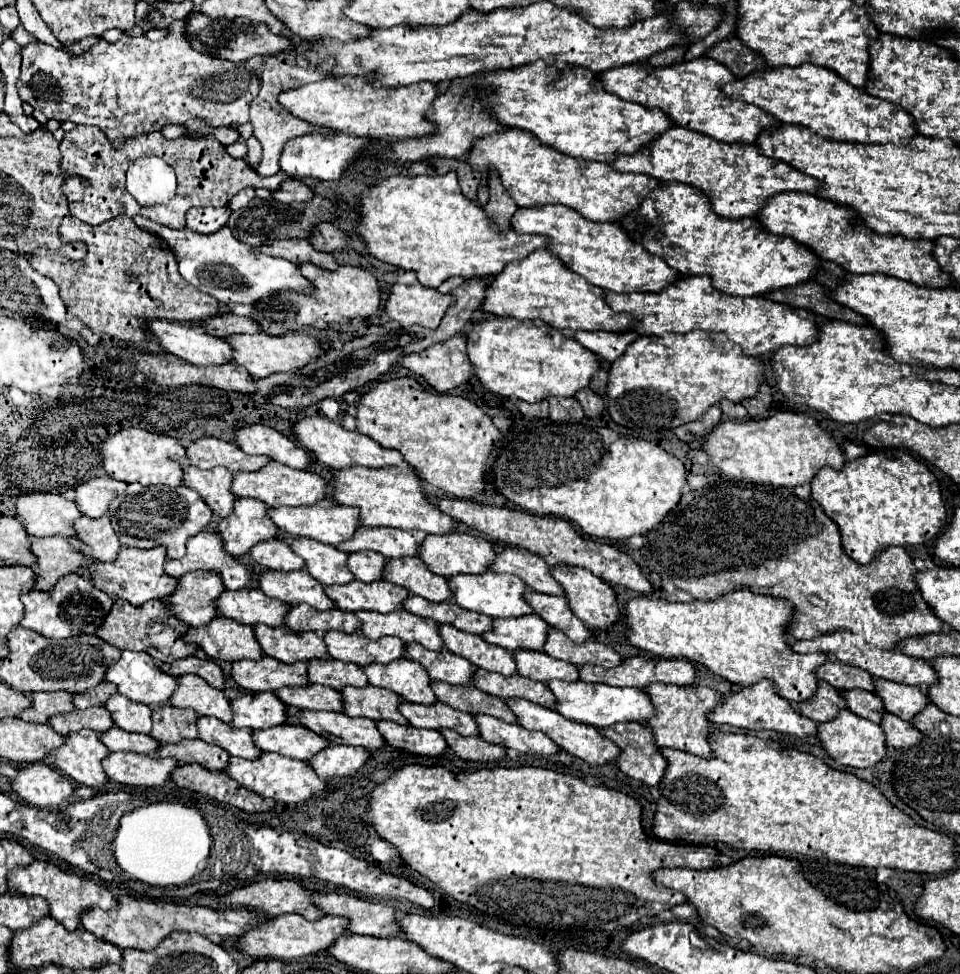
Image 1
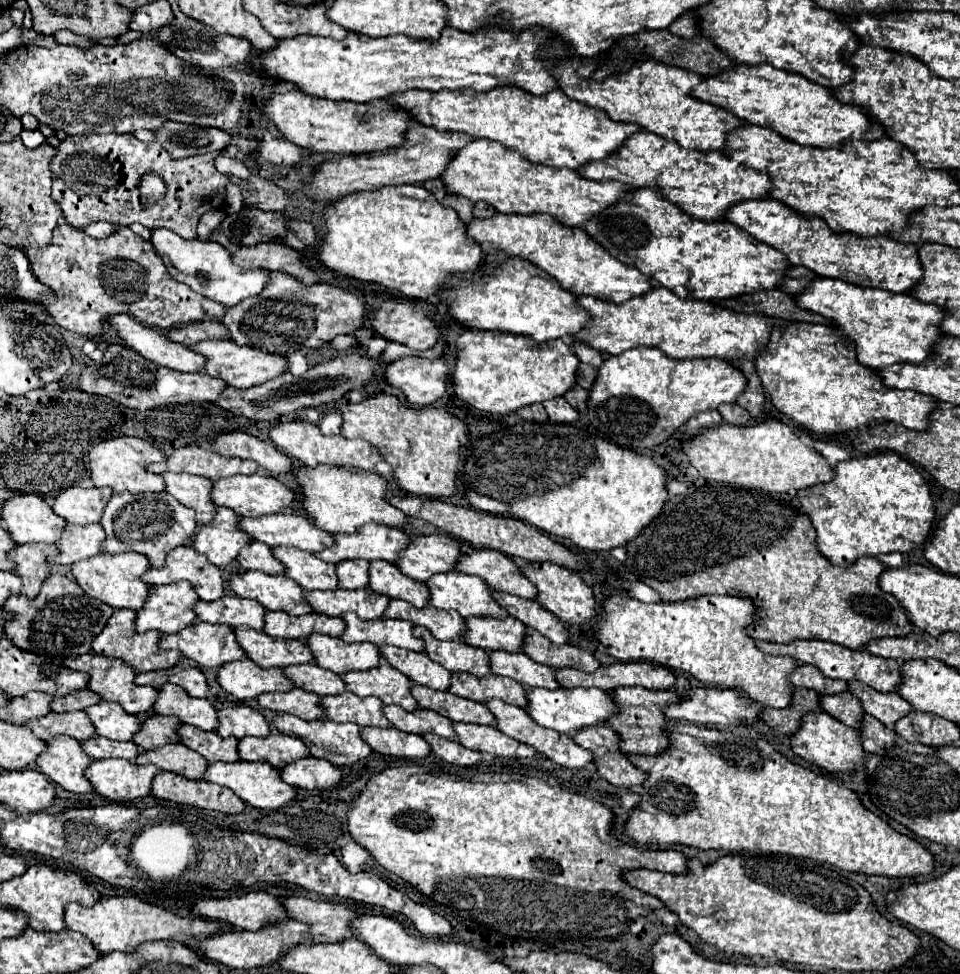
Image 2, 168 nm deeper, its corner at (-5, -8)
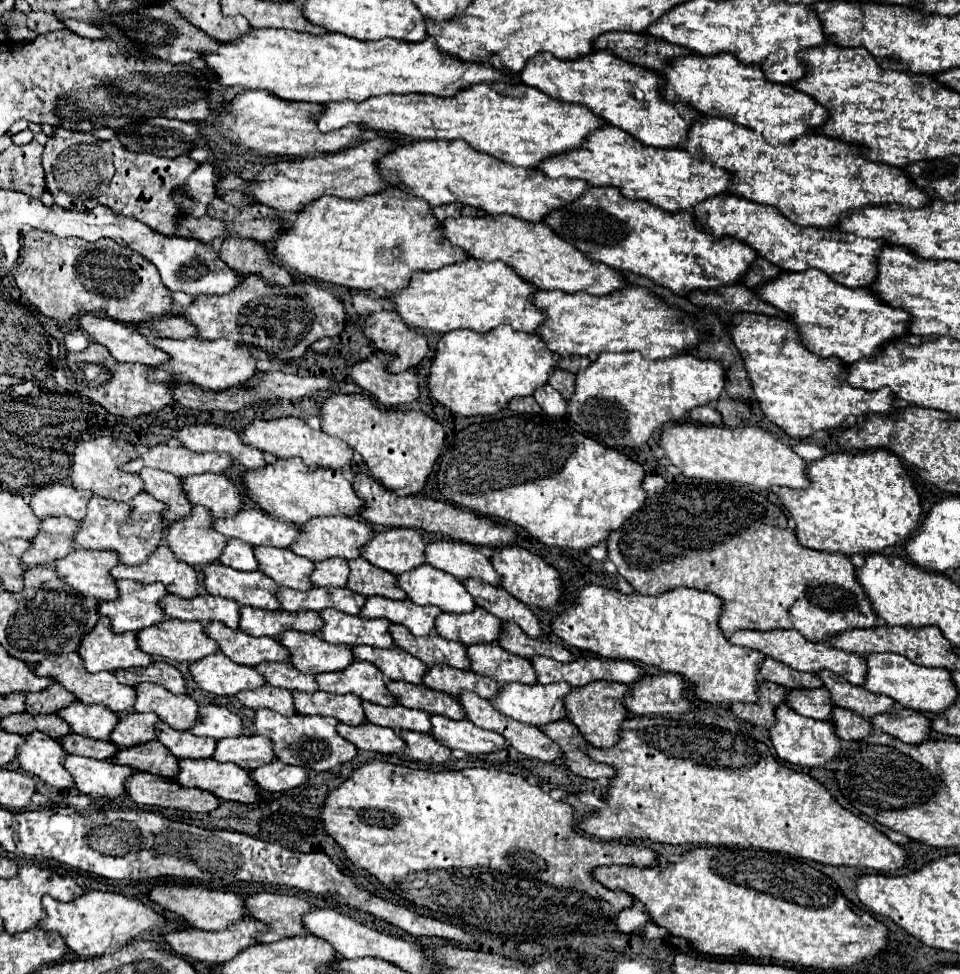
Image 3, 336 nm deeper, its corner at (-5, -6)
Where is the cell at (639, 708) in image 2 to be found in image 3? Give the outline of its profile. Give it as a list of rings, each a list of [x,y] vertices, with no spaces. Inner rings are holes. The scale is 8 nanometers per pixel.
[[[594,682],[582,688],[574,688],[566,696],[566,708],[570,708],[570,722],[574,722],[586,740],[596,748],[610,748],[620,740],[622,722],[628,718],[628,710],[622,704],[624,696],[630,694],[630,688],[620,682]]]

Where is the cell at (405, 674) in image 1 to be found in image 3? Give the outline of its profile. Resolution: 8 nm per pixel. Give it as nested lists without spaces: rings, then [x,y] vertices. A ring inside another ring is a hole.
[[[354,662],[350,668],[316,676],[320,690],[330,694],[356,694],[362,700],[376,702],[380,706],[396,706],[396,698],[388,692],[386,676],[378,666],[370,662]]]

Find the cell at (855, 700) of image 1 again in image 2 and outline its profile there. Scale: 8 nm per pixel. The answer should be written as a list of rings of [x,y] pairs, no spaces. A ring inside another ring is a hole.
[[[838,692],[832,696],[822,696],[822,712],[838,718],[840,722],[844,722],[850,728],[860,728],[860,720],[862,720],[862,706],[858,704],[858,698],[846,694],[846,692]]]

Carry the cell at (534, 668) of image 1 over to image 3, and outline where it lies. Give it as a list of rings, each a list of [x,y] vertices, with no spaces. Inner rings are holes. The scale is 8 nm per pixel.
[[[474,644],[468,648],[468,656],[474,672],[492,678],[498,684],[538,684],[538,676],[532,662],[506,652],[498,644]]]

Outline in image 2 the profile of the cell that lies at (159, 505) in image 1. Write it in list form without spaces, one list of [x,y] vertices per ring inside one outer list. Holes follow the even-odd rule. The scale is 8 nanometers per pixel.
[[[150,492],[150,494],[114,494],[106,504],[106,510],[100,518],[100,524],[106,532],[102,542],[104,552],[120,554],[120,552],[138,552],[146,554],[152,568],[160,568],[164,564],[166,552],[176,546],[190,544],[196,532],[194,510],[176,502],[168,492]]]

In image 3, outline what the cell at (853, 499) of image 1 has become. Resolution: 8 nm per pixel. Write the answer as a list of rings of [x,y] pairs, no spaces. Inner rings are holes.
[[[888,450],[838,452],[808,466],[812,484],[804,490],[782,488],[780,500],[796,522],[802,546],[822,552],[870,554],[906,542],[920,524],[922,506],[902,460]]]

